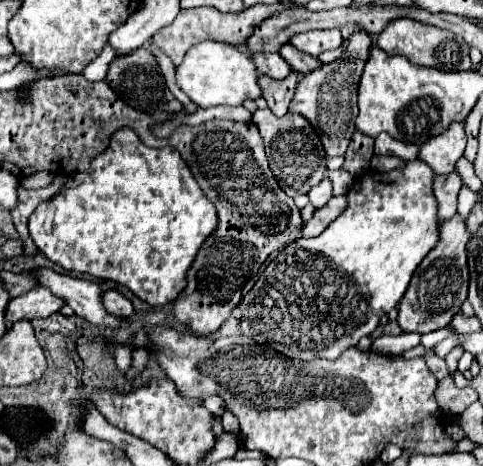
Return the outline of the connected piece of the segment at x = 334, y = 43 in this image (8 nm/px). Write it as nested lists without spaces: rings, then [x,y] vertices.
[[[328,29],[328,31],[310,31],[310,33],[300,33],[296,37],[292,37],[290,41],[296,49],[318,57],[324,51],[330,49],[338,49],[342,45],[342,35],[338,29]]]

